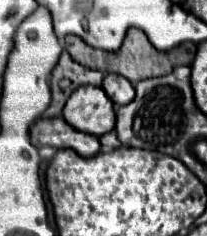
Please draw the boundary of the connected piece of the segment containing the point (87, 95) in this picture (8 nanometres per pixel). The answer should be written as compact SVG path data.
M83 85L69 97L63 109L63 117L73 129L101 137L113 131L115 105L101 87Z

